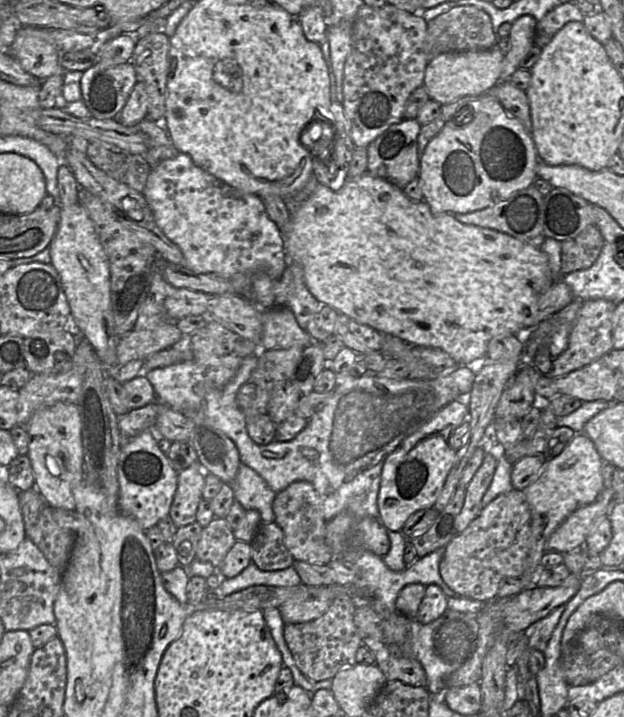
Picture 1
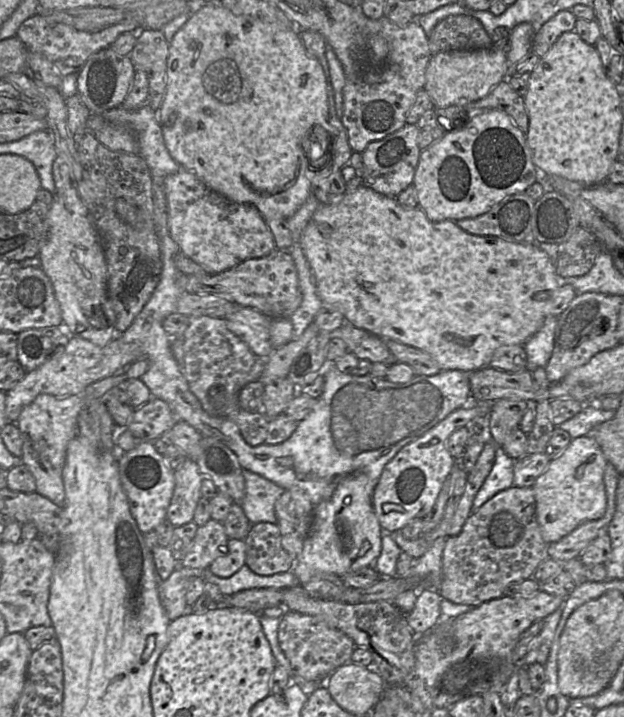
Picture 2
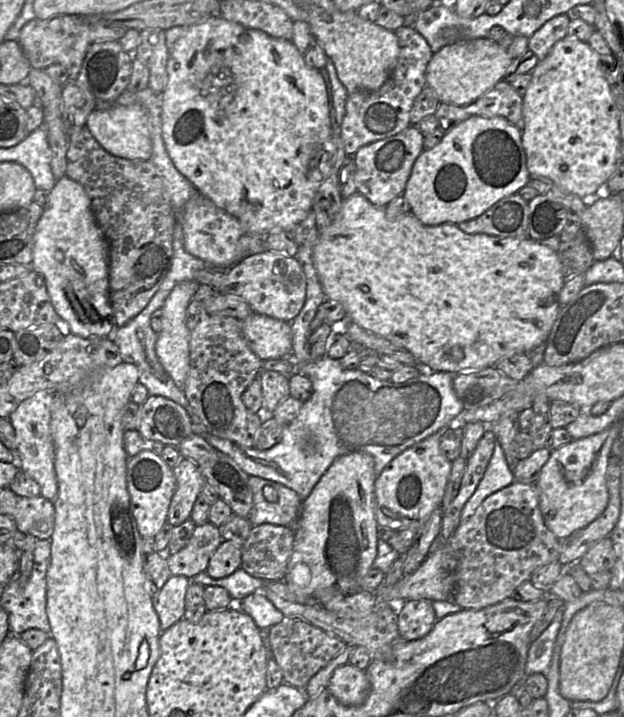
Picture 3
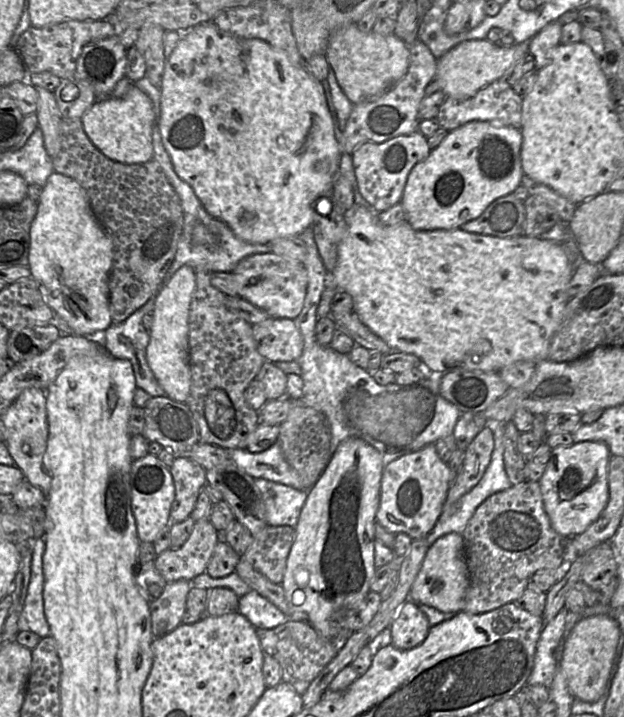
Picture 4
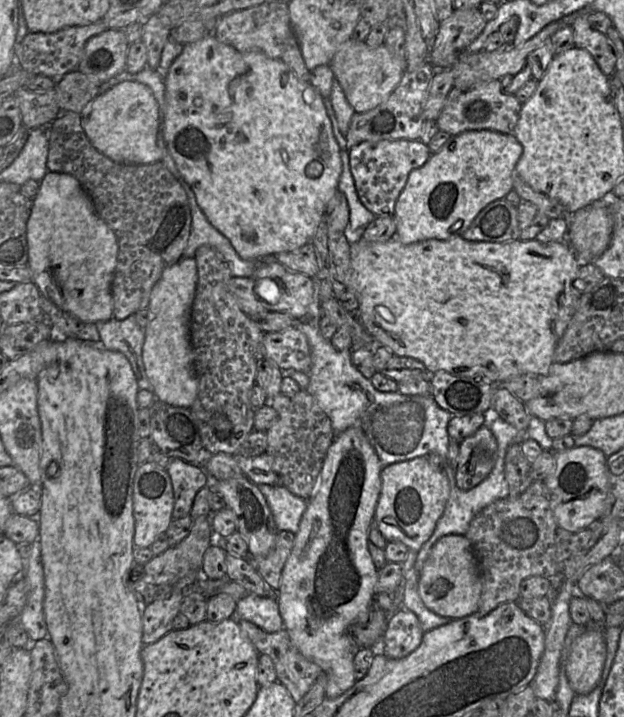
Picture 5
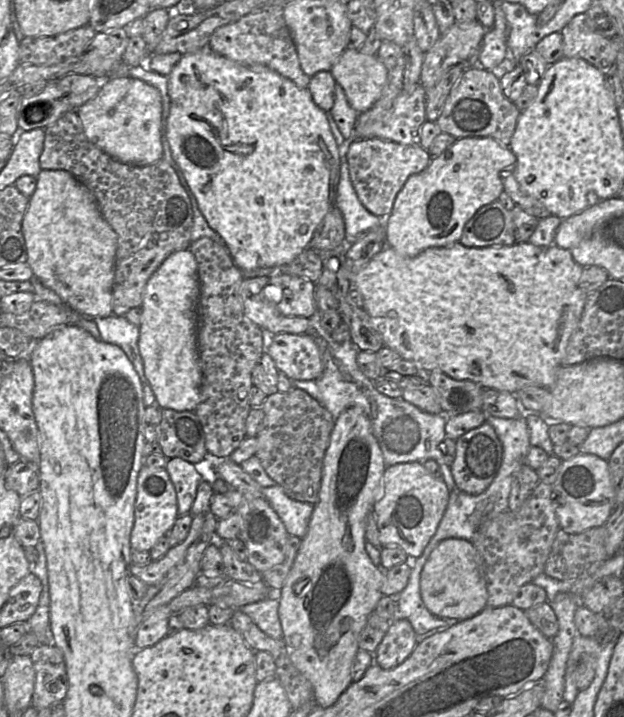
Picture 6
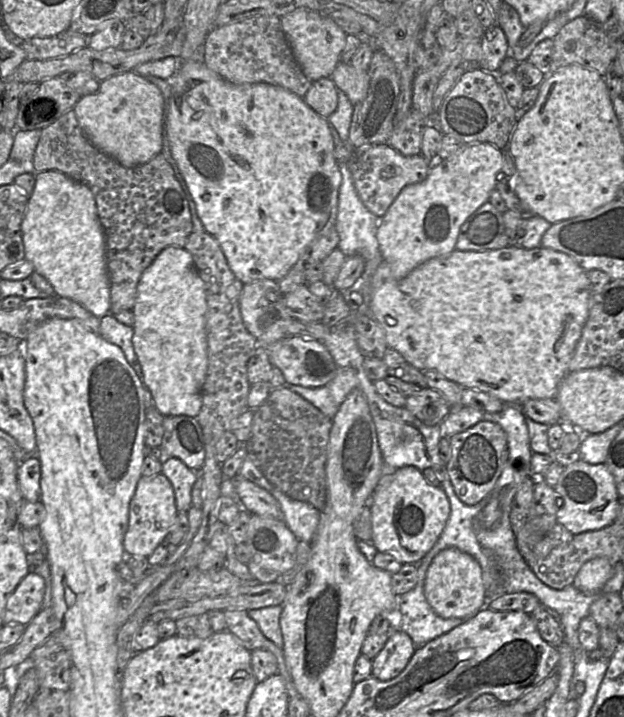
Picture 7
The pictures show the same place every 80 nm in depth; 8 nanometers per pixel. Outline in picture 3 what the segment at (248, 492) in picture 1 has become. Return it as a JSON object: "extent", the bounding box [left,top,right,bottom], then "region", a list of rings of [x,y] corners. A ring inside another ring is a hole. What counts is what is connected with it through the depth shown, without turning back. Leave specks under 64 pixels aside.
{"extent":[248,476,303,529],"region":[[[249,476],[253,507],[248,517],[252,525],[269,523],[294,529],[303,500],[291,488],[258,476]]]}

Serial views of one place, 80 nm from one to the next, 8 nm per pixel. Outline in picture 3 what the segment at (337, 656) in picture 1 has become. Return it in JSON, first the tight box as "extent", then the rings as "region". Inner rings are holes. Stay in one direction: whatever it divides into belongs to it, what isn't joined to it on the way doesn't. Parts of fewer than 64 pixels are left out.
{"extent":[267,616,347,689],"region":[[[284,616],[267,632],[271,657],[282,669],[284,682],[298,689],[305,689],[310,679],[347,647],[338,637],[299,618]]]}

